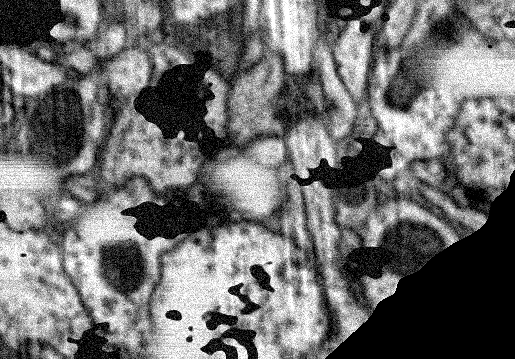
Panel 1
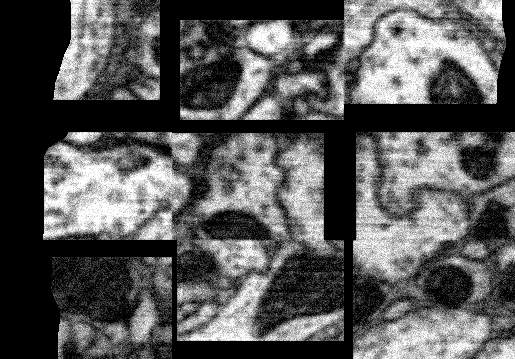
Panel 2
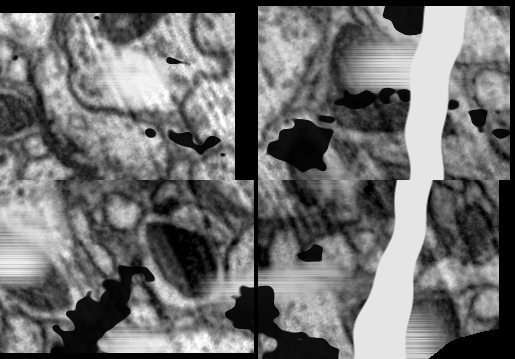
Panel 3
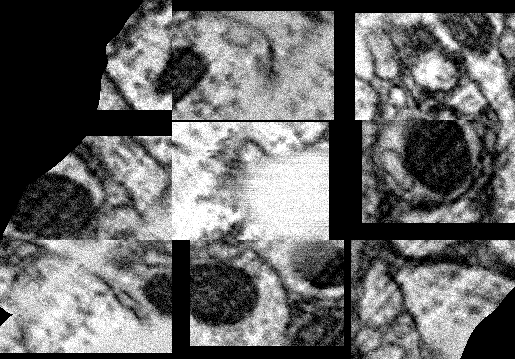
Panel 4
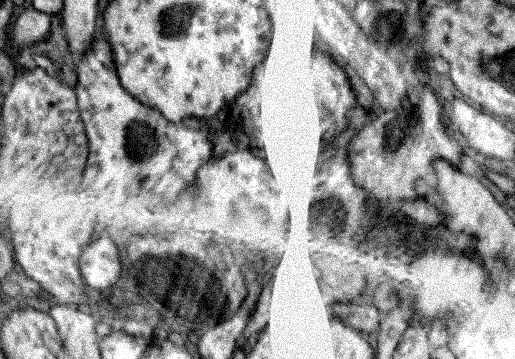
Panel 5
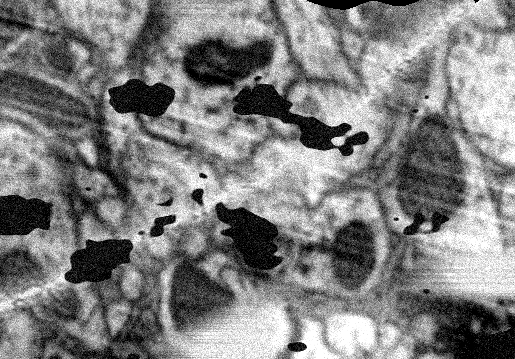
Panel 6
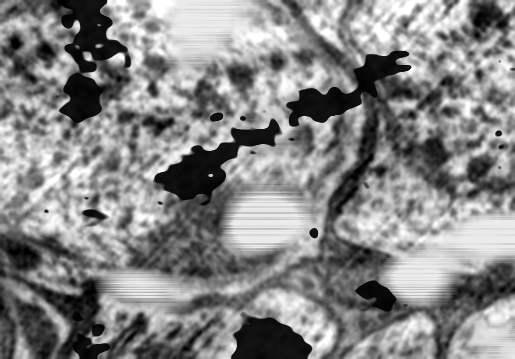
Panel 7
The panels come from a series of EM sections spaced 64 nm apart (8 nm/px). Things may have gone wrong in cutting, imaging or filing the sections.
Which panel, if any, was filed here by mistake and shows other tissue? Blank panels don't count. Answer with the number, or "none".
7

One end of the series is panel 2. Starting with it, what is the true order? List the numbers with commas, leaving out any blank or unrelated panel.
2, 3, 6, 4, 5, 1

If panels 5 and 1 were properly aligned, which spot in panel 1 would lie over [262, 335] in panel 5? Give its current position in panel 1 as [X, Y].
[76, 49]

